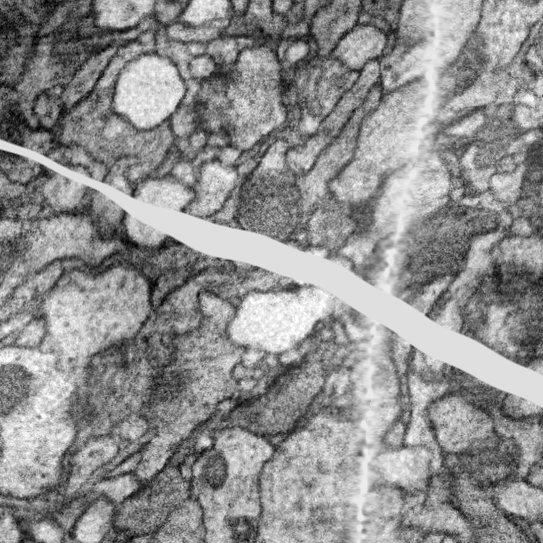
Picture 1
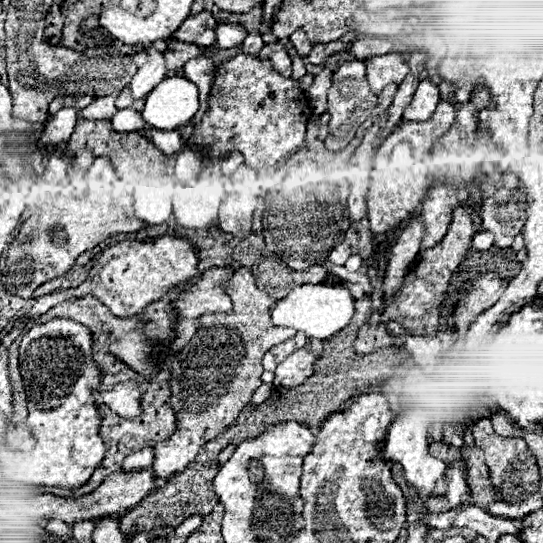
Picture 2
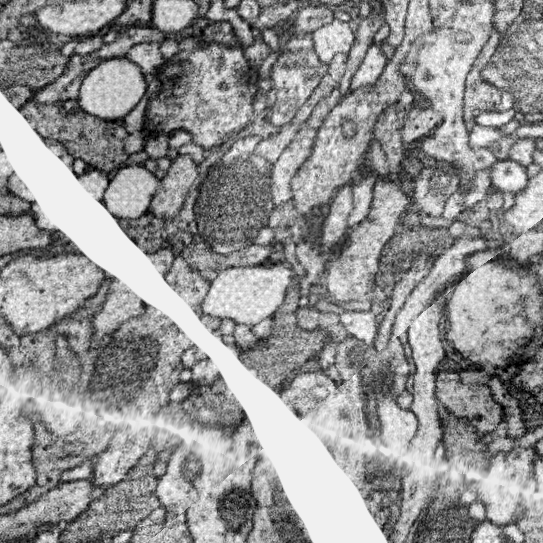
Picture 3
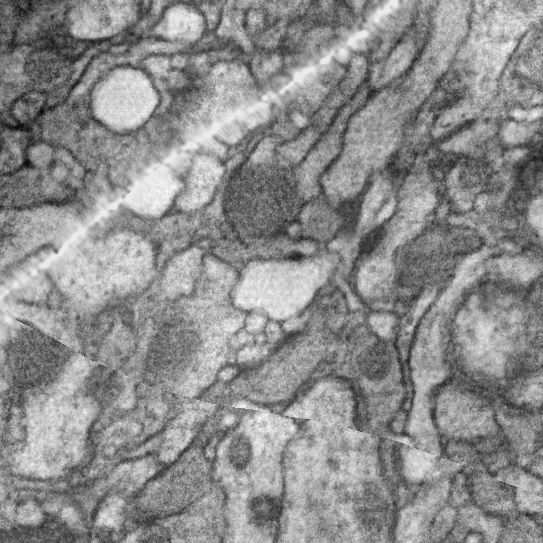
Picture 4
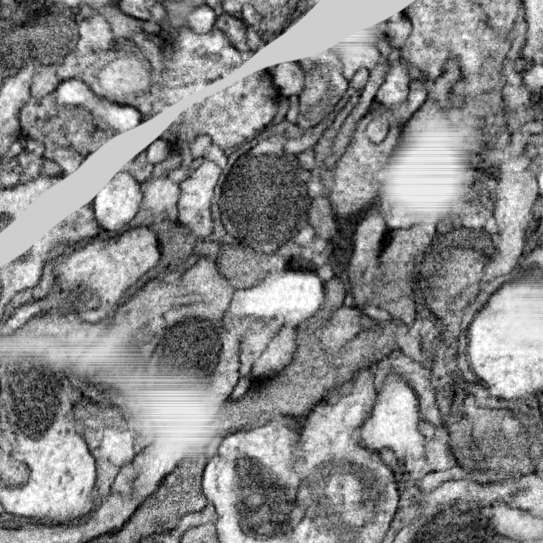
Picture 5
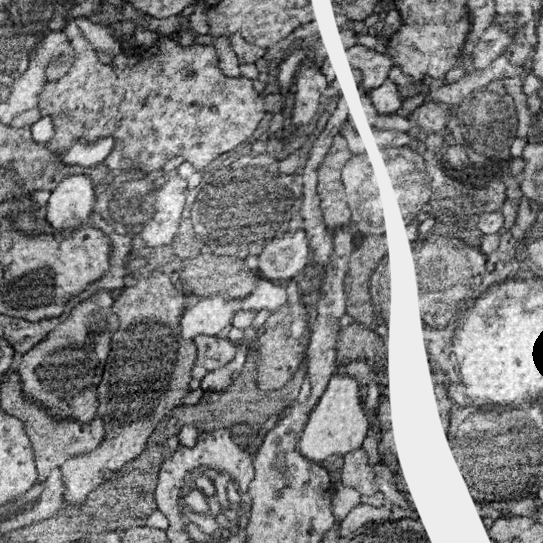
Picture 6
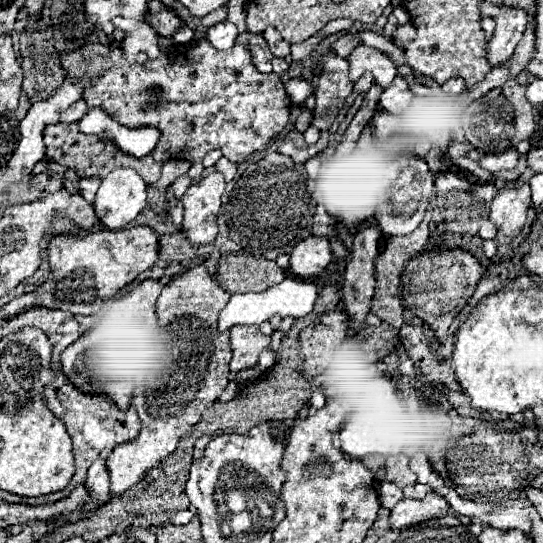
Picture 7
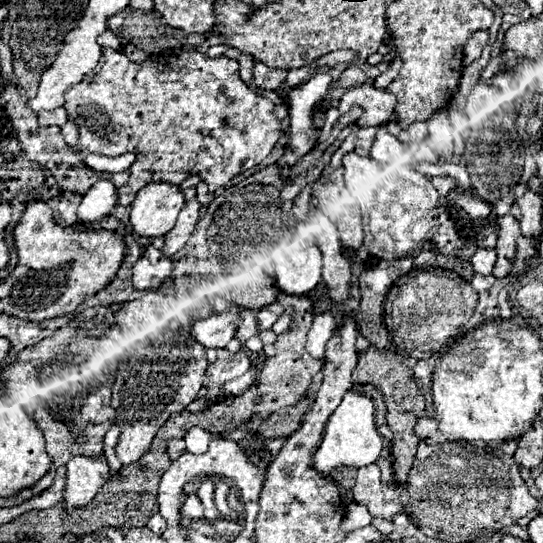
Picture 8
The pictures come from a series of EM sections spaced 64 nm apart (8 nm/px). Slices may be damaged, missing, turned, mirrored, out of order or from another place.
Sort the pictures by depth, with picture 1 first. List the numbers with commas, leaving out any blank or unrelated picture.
1, 4, 3, 2, 5, 7, 6, 8

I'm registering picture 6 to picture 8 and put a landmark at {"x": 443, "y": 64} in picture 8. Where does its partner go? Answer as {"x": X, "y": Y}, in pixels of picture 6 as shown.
{"x": 442, "y": 19}

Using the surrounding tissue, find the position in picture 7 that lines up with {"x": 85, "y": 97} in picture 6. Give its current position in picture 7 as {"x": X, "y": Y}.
{"x": 125, "y": 94}

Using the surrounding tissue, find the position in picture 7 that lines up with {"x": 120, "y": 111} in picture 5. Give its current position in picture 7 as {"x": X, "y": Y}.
{"x": 142, "y": 131}

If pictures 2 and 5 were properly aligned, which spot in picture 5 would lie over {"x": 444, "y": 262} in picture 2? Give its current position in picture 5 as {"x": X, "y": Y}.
{"x": 414, "y": 243}

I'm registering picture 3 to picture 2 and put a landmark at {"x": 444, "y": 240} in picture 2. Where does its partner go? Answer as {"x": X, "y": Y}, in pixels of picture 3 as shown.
{"x": 372, "y": 219}

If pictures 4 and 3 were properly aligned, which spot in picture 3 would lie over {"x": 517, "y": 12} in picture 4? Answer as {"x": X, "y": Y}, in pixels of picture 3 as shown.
{"x": 480, "y": 17}

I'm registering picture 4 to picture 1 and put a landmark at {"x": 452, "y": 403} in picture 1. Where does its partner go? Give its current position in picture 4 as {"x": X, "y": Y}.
{"x": 452, "y": 390}

